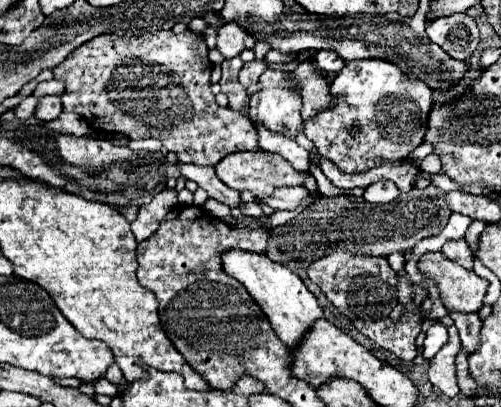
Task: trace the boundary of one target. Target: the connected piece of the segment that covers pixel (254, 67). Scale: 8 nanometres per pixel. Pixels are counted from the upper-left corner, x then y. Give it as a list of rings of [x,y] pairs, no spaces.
[[[254,58],[252,62],[246,62],[246,64],[242,66],[242,70],[240,70],[240,84],[242,84],[244,88],[248,88],[250,84],[256,84],[258,78],[260,78],[260,74],[262,74],[264,70],[268,70],[268,62],[266,62],[266,60]]]

